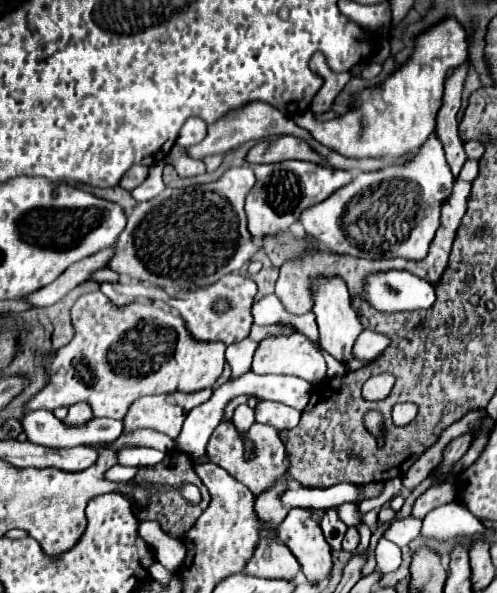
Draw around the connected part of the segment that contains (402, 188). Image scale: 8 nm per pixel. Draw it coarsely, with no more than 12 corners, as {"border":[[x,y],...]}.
{"border":[[434,131],[304,211],[330,251],[420,259],[454,175]]}

